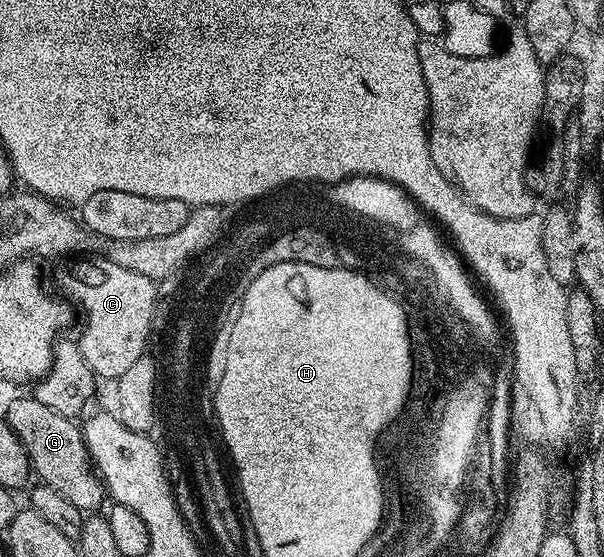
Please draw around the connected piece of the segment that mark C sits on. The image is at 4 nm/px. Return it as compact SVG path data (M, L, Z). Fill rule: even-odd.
M79 257L71 267L71 276L67 279L66 298L83 314L83 332L77 335L79 351L89 365L92 375L97 377L99 359L107 359L107 343L141 343L149 341L151 334L151 318L155 315L156 280L141 277L141 273L132 273L129 269L121 269L111 259L102 257Z

